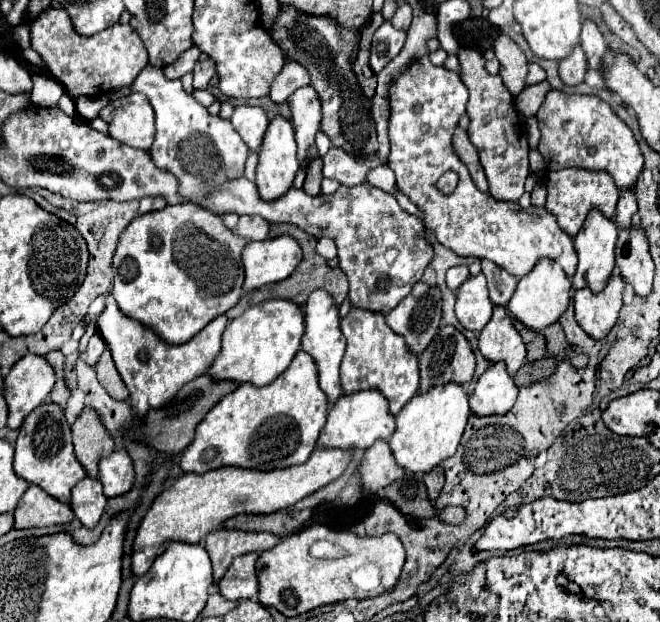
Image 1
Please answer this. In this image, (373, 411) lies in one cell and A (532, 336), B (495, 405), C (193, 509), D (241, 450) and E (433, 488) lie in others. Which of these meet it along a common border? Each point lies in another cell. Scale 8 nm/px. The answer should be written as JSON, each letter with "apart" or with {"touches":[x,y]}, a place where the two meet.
{"A":"apart","B":"apart","C":{"touches":[337,448]},"D":{"touches":[323,425]},"E":"apart"}

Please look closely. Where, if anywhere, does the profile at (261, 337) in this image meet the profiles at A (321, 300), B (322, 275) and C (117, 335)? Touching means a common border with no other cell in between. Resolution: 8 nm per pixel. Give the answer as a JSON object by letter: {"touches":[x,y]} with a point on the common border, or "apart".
{"A":{"touches":[305,327]},"B":{"touches":[265,301]},"C":{"touches":[220,347]}}

